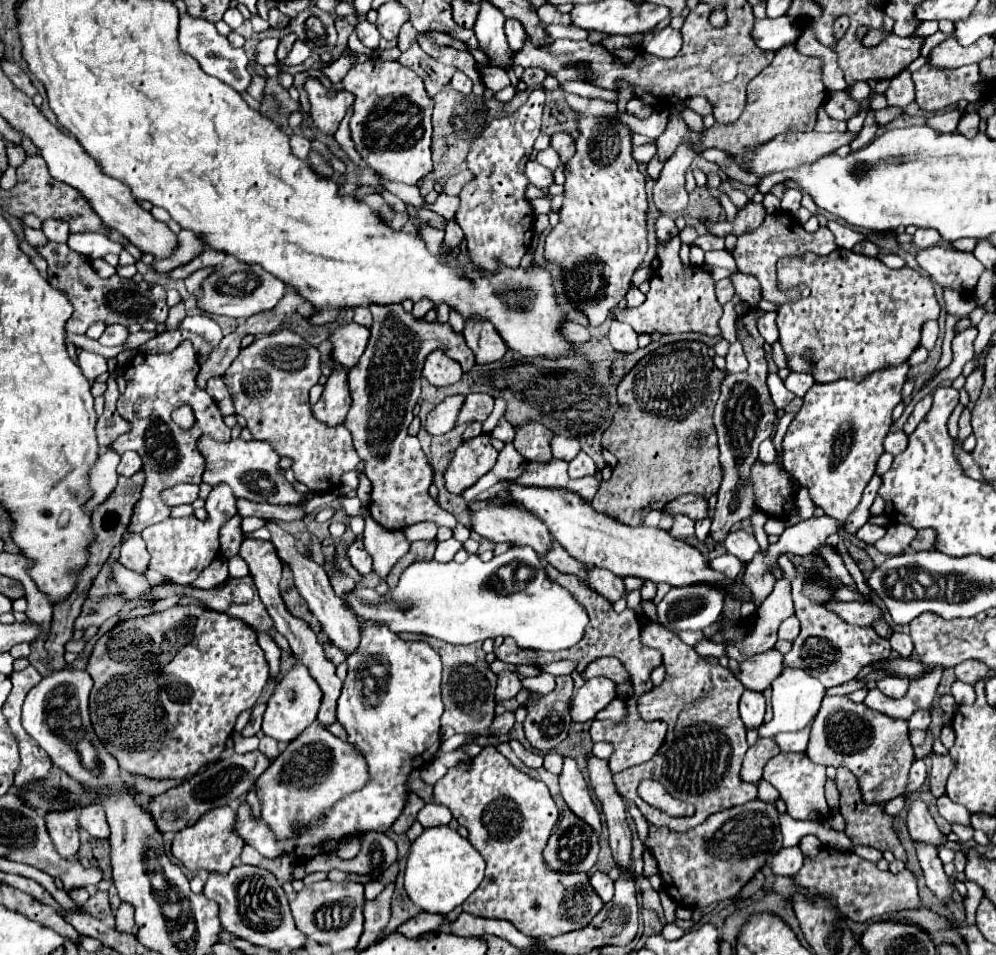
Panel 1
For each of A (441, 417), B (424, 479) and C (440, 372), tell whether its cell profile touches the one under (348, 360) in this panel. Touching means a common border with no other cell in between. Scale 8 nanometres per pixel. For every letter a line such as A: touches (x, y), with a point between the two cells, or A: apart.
A: apart
B: touches (363, 352)
C: apart

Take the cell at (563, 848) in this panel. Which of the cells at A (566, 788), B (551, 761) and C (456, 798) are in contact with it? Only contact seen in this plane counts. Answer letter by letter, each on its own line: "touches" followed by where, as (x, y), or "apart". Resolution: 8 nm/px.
A: touches (572, 811)
B: touches (550, 771)
C: touches (549, 838)

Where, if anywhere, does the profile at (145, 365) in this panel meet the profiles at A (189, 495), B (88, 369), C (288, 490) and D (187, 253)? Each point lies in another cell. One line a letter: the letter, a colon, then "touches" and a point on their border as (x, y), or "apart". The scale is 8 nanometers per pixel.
A: touches (173, 486)
B: apart
C: touches (202, 453)
D: apart

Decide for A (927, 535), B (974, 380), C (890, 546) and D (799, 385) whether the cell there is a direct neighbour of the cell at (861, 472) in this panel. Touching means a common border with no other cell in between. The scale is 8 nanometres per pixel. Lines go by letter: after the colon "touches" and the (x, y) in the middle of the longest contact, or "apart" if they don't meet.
A: apart
B: apart
C: apart
D: touches (808, 389)

